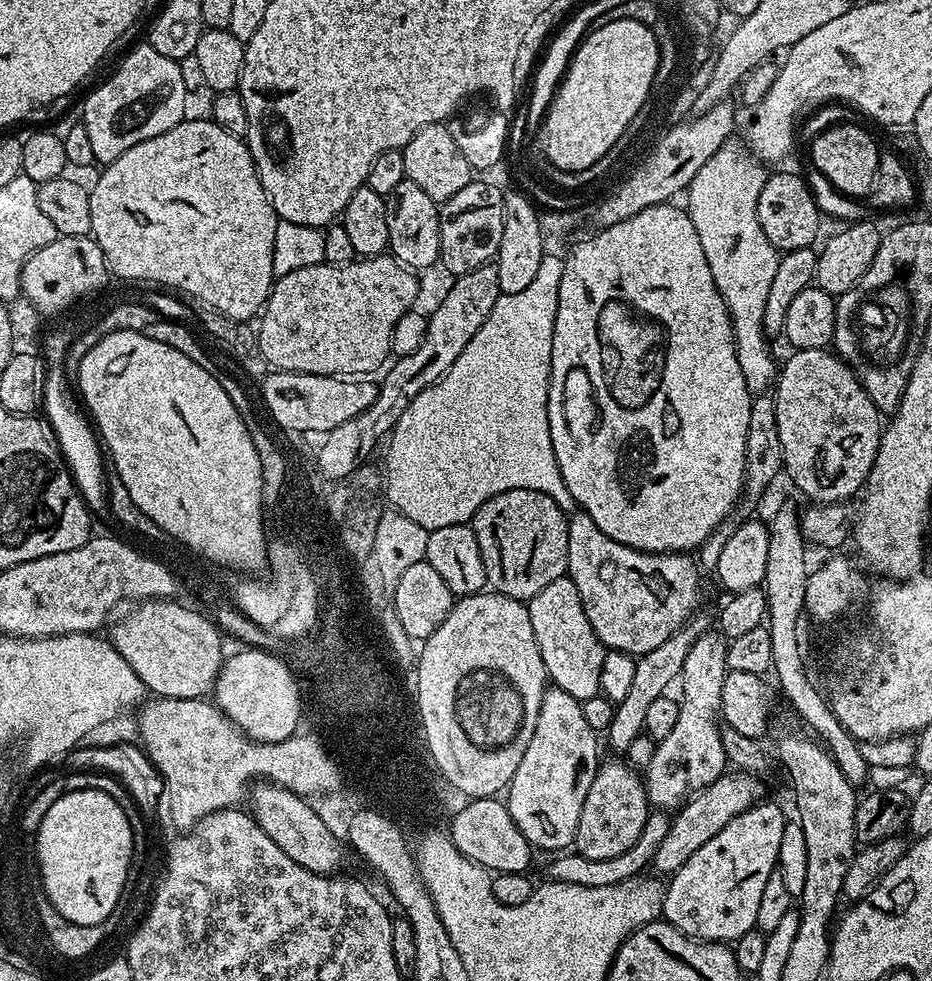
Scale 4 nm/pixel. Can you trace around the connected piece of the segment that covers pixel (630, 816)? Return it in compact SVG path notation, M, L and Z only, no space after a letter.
M616 760L609 764L601 763L582 806L574 841L575 851L586 858L614 858L614 854L630 850L630 846L638 842L642 826L646 826L649 811L648 791L644 788L643 779Z

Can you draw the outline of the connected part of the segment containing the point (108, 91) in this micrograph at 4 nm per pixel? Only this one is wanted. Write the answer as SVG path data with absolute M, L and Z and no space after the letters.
M148 43L140 45L121 62L116 73L109 80L104 80L84 100L84 116L82 123L86 126L86 134L90 134L90 143L94 150L94 158L101 165L118 159L130 146L138 146L138 142L146 142L146 138L158 138L158 134L166 134L175 124L185 119L184 107L188 104L190 93L186 82L182 82L182 70L177 61L158 54Z

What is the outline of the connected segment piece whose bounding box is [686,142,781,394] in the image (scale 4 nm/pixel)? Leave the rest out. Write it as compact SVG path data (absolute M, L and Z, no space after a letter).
M729 142L719 148L694 174L688 183L686 211L694 222L694 230L698 230L698 242L702 242L702 254L706 254L706 262L710 266L710 274L714 274L714 286L718 286L718 294L726 302L729 314L732 315L732 333L738 354L738 366L742 370L742 378L746 378L748 391L753 394L764 394L773 387L778 376L778 360L772 357L768 349L770 337L764 331L764 315L766 314L766 298L770 295L770 286L774 282L774 273L778 270L781 253L762 234L762 226L758 222L758 194L762 194L762 186L767 182L769 173L764 172L765 165L749 154L743 147L735 148L735 143Z

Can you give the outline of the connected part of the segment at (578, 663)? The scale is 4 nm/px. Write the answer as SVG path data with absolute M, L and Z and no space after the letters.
M567 574L554 578L550 586L545 586L527 601L530 626L534 626L534 638L542 654L544 668L549 681L555 687L566 690L570 698L585 701L601 695L600 675L602 658L605 654L604 643L594 634L586 610L582 610L582 598L578 598L578 586Z

